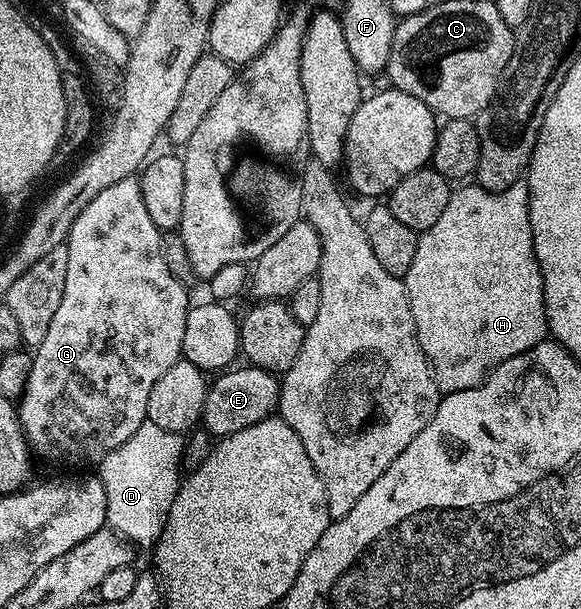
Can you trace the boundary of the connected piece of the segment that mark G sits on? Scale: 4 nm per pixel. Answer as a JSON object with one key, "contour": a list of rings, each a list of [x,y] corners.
{"contour":[[[137,176],[128,179],[120,179],[120,183],[112,183],[112,187],[104,187],[104,191],[100,191],[100,195],[96,195],[96,199],[92,199],[92,203],[88,203],[88,207],[84,207],[84,211],[80,211],[80,215],[76,215],[76,219],[72,223],[69,235],[66,236],[65,246],[68,251],[68,272],[64,278],[64,295],[60,298],[60,307],[56,311],[56,316],[52,318],[52,324],[49,325],[47,333],[44,335],[44,343],[40,343],[32,353],[32,371],[28,371],[28,383],[24,387],[20,400],[17,402],[18,422],[22,425],[22,434],[25,435],[27,443],[35,454],[38,453],[42,457],[67,457],[70,461],[94,461],[101,462],[103,457],[108,456],[112,451],[116,451],[116,447],[120,447],[120,443],[128,443],[128,439],[132,439],[132,435],[136,435],[136,427],[140,427],[147,419],[148,411],[148,395],[152,395],[152,387],[156,384],[156,379],[160,379],[160,375],[164,375],[164,371],[168,371],[168,367],[172,367],[176,362],[183,360],[182,344],[184,343],[184,325],[188,319],[188,311],[192,304],[192,298],[189,297],[187,286],[180,283],[180,279],[176,279],[176,275],[172,275],[172,271],[168,271],[168,263],[164,263],[164,251],[162,250],[162,239],[164,233],[156,227],[156,223],[152,223],[152,219],[148,215],[148,210],[144,208],[144,195],[142,194],[142,186]]]}

